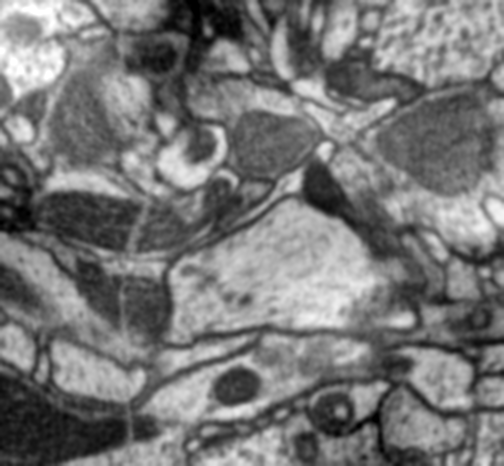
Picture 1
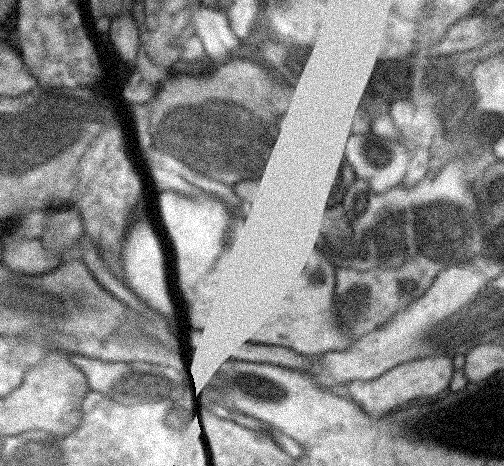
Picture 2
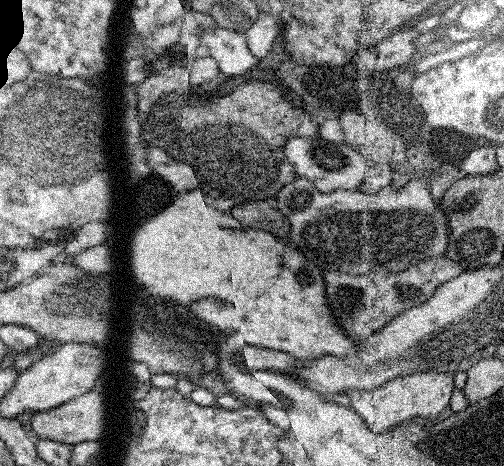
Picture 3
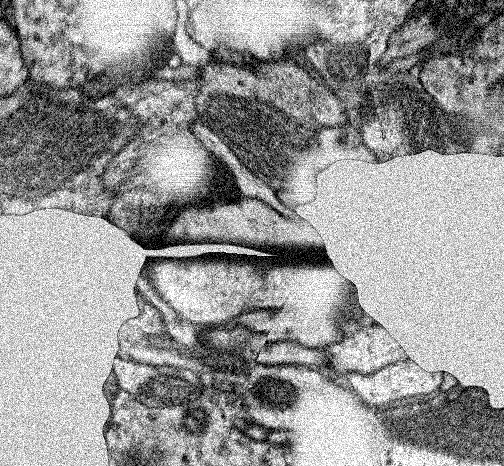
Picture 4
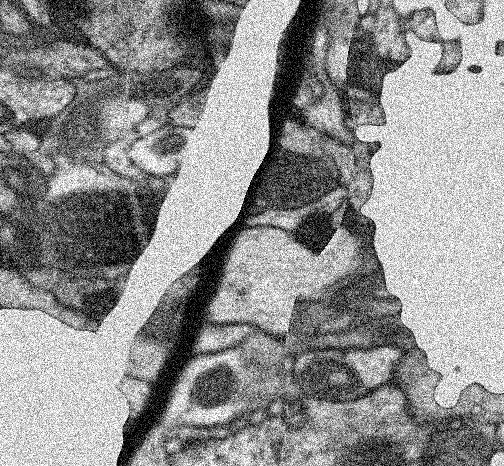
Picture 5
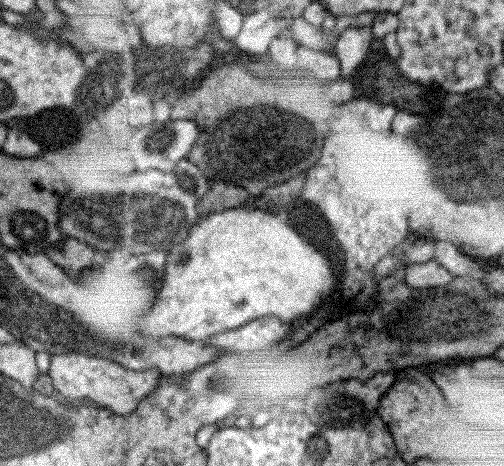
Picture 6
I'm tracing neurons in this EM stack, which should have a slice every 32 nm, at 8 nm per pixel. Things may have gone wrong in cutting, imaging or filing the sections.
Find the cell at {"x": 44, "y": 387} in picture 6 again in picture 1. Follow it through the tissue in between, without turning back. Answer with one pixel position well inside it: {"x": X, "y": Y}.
{"x": 43, "y": 373}

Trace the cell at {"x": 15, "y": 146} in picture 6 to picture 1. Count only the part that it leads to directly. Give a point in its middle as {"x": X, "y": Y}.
{"x": 21, "y": 129}

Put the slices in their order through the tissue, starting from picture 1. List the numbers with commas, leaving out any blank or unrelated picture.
1, 5, 4, 2, 3, 6

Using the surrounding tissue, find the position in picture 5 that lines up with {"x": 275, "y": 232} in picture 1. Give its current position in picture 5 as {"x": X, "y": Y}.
{"x": 261, "y": 249}

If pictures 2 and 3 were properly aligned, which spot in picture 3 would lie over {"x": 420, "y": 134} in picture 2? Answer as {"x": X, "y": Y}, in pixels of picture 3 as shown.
{"x": 377, "y": 146}

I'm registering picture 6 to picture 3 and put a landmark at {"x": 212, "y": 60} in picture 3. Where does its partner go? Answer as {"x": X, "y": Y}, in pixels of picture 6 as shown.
{"x": 273, "y": 42}

